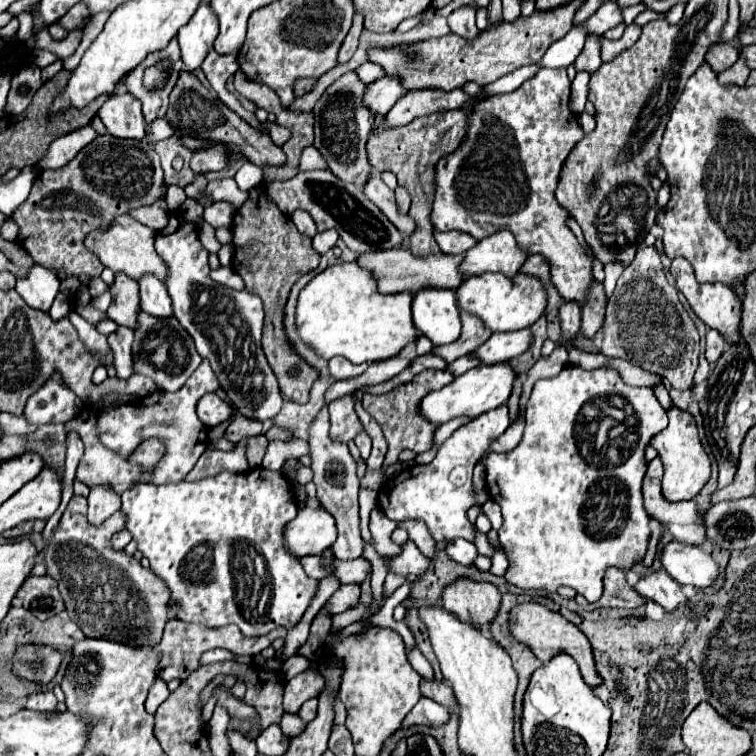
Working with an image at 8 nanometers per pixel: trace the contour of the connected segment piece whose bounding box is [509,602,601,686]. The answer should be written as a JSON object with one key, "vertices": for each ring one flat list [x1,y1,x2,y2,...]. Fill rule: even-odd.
{"vertices":[[523,602,523,604,517,604,515,608,511,608,509,622,511,622,509,630,511,630,513,638,517,642,527,644,541,662,549,660,551,656,555,656,557,652,563,650,569,656,573,656,573,660,579,664,581,676,589,686,601,684,601,678,597,678,597,670,595,670,595,664,593,664,593,652,591,652,591,644,589,644,587,636,575,624,565,620,561,614,551,612,549,608,545,608,537,602]]}

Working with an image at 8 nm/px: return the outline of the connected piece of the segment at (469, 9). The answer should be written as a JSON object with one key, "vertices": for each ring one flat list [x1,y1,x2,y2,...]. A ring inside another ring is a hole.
{"vertices":[[461,6,457,10,453,10,449,14,449,28,451,32,473,40,473,36,479,34,477,26,475,26,475,8,473,6]]}

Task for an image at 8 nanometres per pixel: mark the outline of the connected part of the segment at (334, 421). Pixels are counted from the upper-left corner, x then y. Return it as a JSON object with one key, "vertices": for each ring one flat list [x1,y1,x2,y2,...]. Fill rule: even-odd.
{"vertices":[[353,394,341,396,329,404,330,431,332,440,349,443,359,432,363,432,363,424,355,412]]}

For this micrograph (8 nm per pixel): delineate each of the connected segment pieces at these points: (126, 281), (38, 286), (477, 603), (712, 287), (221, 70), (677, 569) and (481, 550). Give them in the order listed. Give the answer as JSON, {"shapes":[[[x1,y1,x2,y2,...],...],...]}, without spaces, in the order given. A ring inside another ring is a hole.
{"shapes":[[[117,272,113,284,109,286,109,292,113,296,113,302,107,310,107,316,119,326,135,328,135,318,139,312,139,284,123,272]],[[33,264,27,276,17,278,15,290,31,308,49,310,59,292,59,278,49,268]],[[457,578,443,588,443,608,473,624,489,624,499,608,501,594,489,582]],[[681,256,671,262,671,274,673,274,675,282,677,282,677,288,685,294,691,310,697,314,697,318,703,320,709,328,721,330,725,340,729,340,729,342,737,340,737,336,739,336,739,322,741,322,741,302,737,300,733,290,719,282,715,284,699,284,695,280,695,276,693,276,691,264,685,258,681,258]],[[211,50,211,52,209,52,209,56,205,58,205,62,201,64,201,70,205,72,205,76,207,76,209,84,215,88,215,92,217,92,219,100,221,100,221,102,225,102,233,112,241,114,241,116,243,116,251,126,259,128,259,120,255,118,255,114,245,112,245,110,243,110,243,106,239,104,239,100,237,100,237,98,233,98,233,94,231,94,231,92,227,92,227,88,225,88,225,80,227,80,229,76,233,76,233,74,239,70,237,56,235,56,235,54,233,54,233,56,221,56,221,54,217,54,215,50]],[[671,540,663,546,661,554,661,568,681,584,691,584,697,588,707,588,717,578,717,564,711,554,701,552,693,544,683,544]],[[476,530,476,537,474,543,479,554,483,554,484,556,489,556,489,558,493,556,494,552,489,542,487,541,486,534,483,534,478,530]]]}

